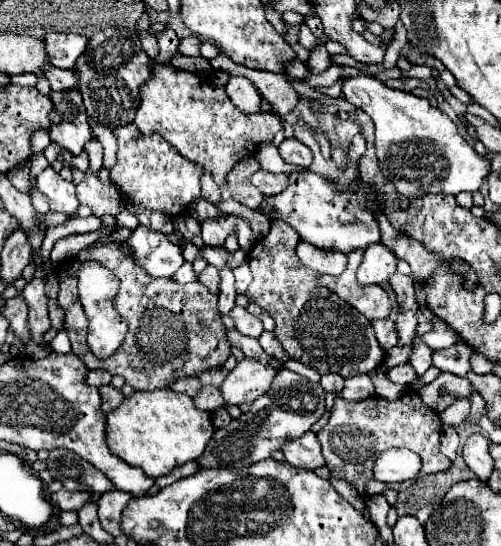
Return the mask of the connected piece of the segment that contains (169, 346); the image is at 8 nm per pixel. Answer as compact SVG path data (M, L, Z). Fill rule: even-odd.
M115 241L81 251L77 257L59 267L59 277L61 285L57 301L65 311L65 331L71 339L73 353L79 355L93 371L101 369L109 371L111 375L121 375L135 391L169 389L183 377L199 377L203 371L221 367L231 355L229 343L225 339L225 327L217 311L217 295L209 293L203 283L179 285L173 279L149 281L145 271L137 271L129 255ZM85 259L99 259L99 263L119 279L115 309L123 319L127 319L129 331L123 345L109 359L95 359L85 341L89 319L77 293L77 271Z

